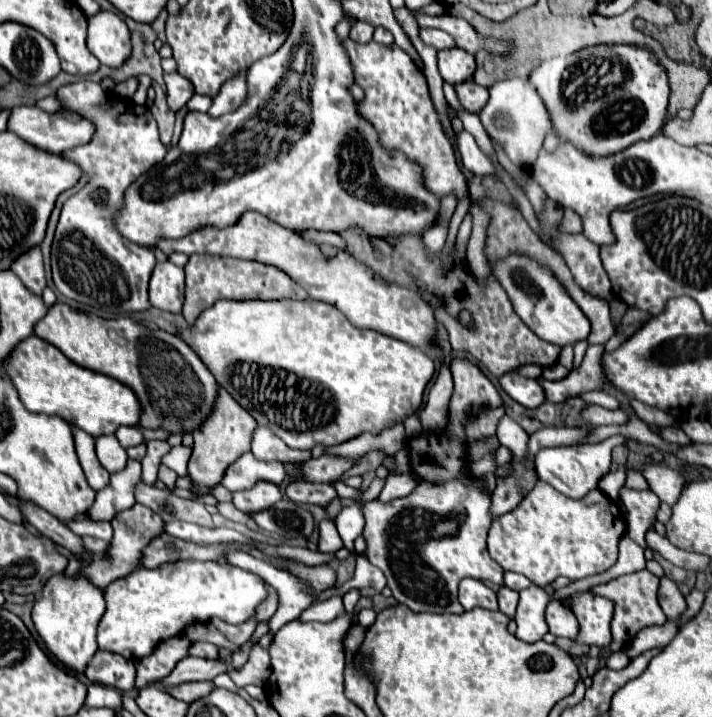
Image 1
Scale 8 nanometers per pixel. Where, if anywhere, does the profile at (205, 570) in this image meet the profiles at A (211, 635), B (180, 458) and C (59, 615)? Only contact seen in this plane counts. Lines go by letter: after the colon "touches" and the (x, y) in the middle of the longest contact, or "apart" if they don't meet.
A: touches (194, 623)
B: apart
C: touches (100, 618)

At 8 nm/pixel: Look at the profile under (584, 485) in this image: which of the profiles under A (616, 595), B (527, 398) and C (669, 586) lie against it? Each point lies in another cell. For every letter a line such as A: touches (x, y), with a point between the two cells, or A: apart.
A: apart
B: apart
C: apart

